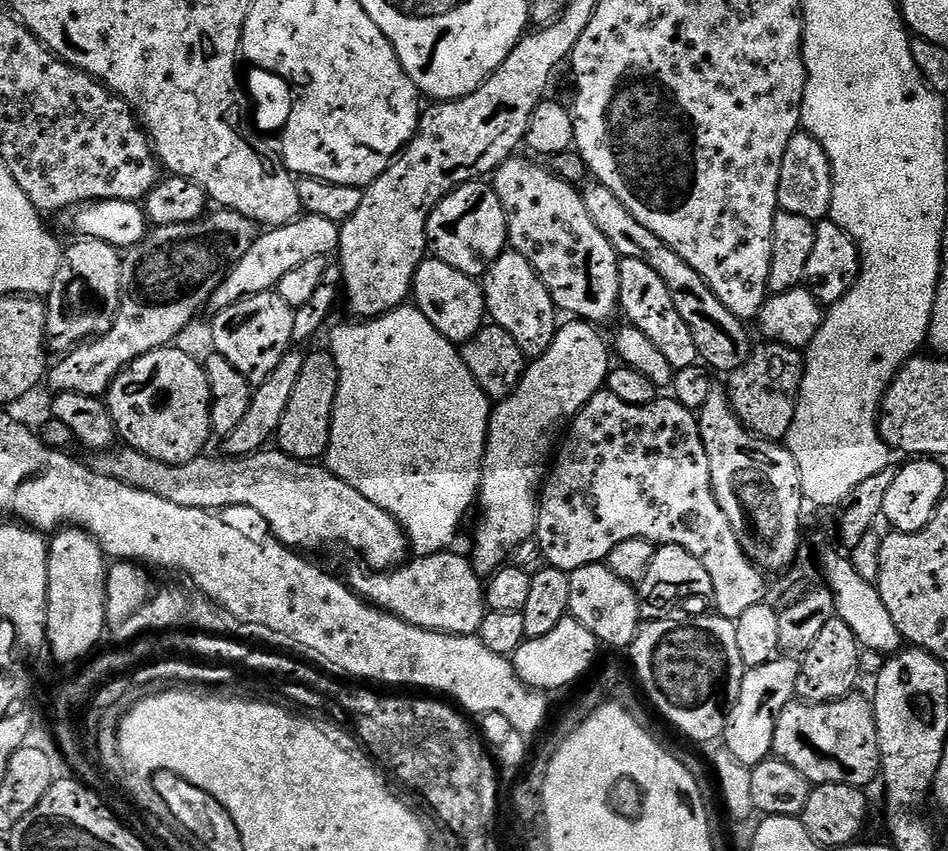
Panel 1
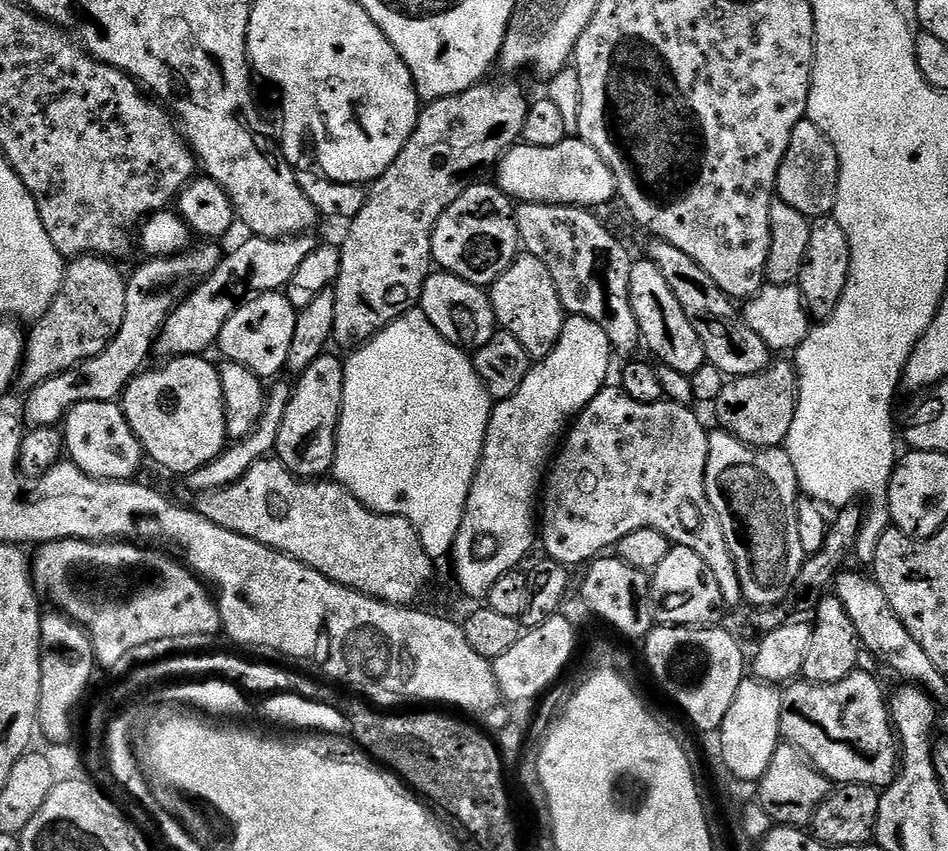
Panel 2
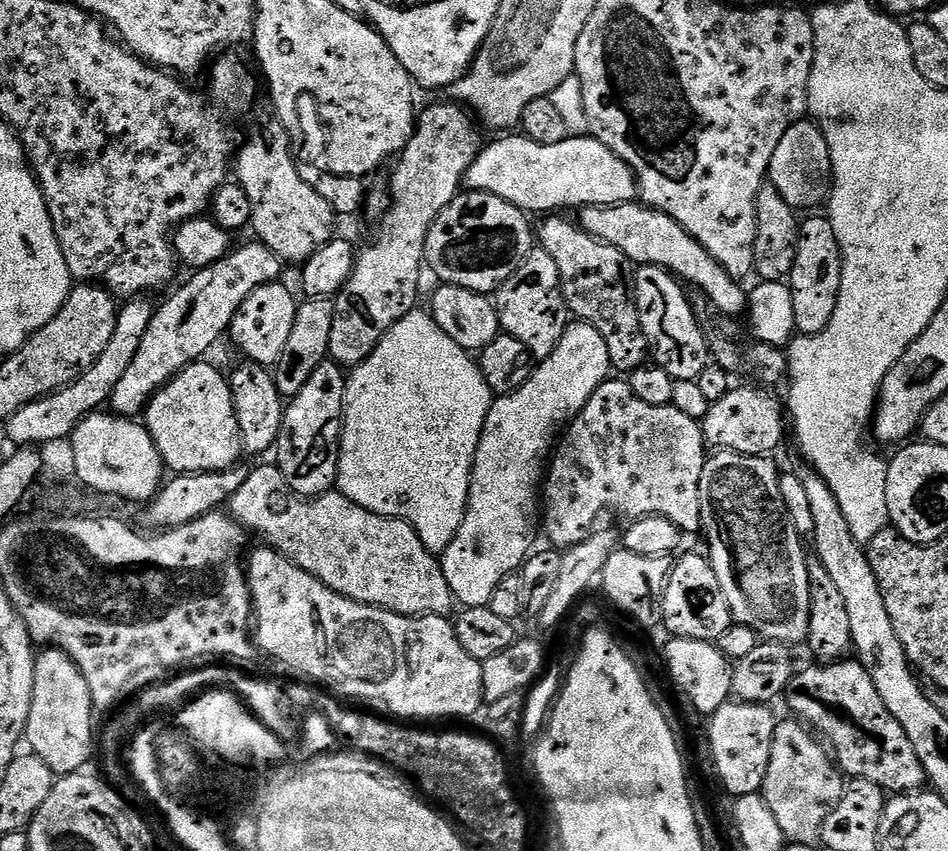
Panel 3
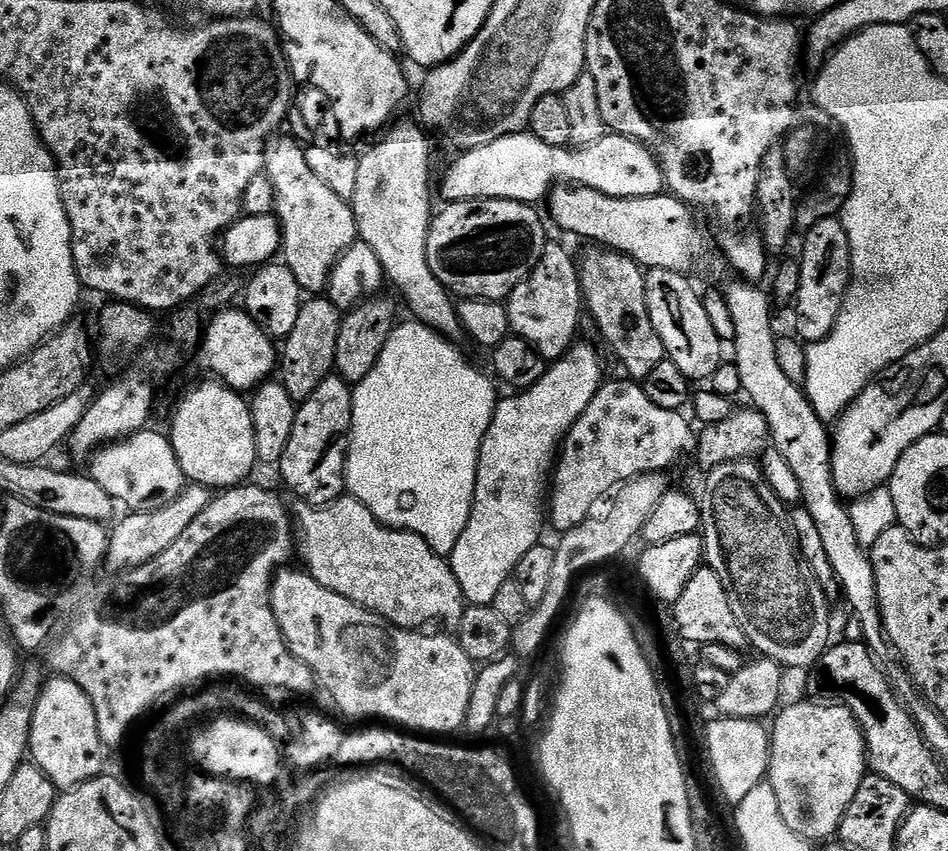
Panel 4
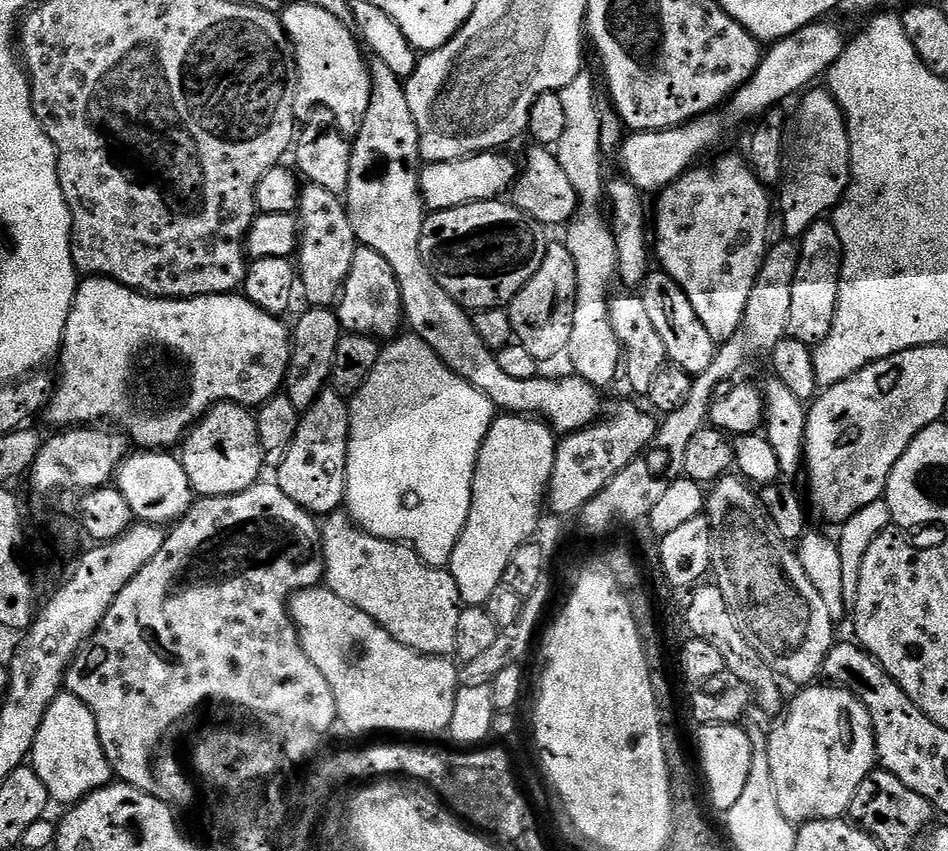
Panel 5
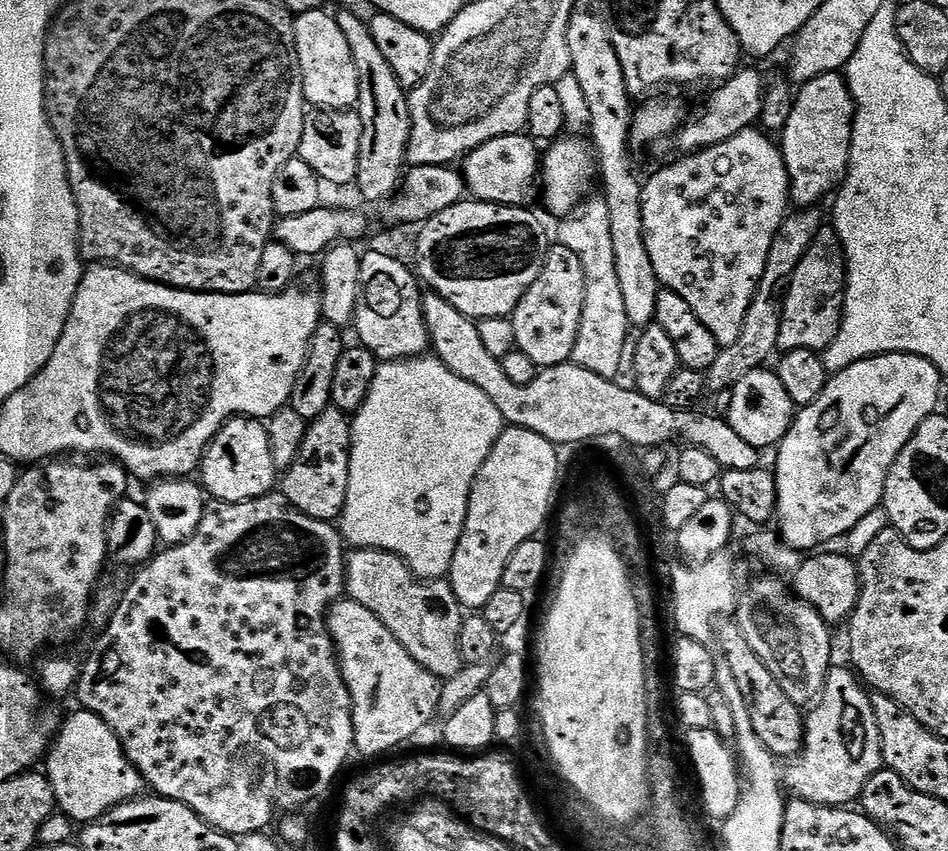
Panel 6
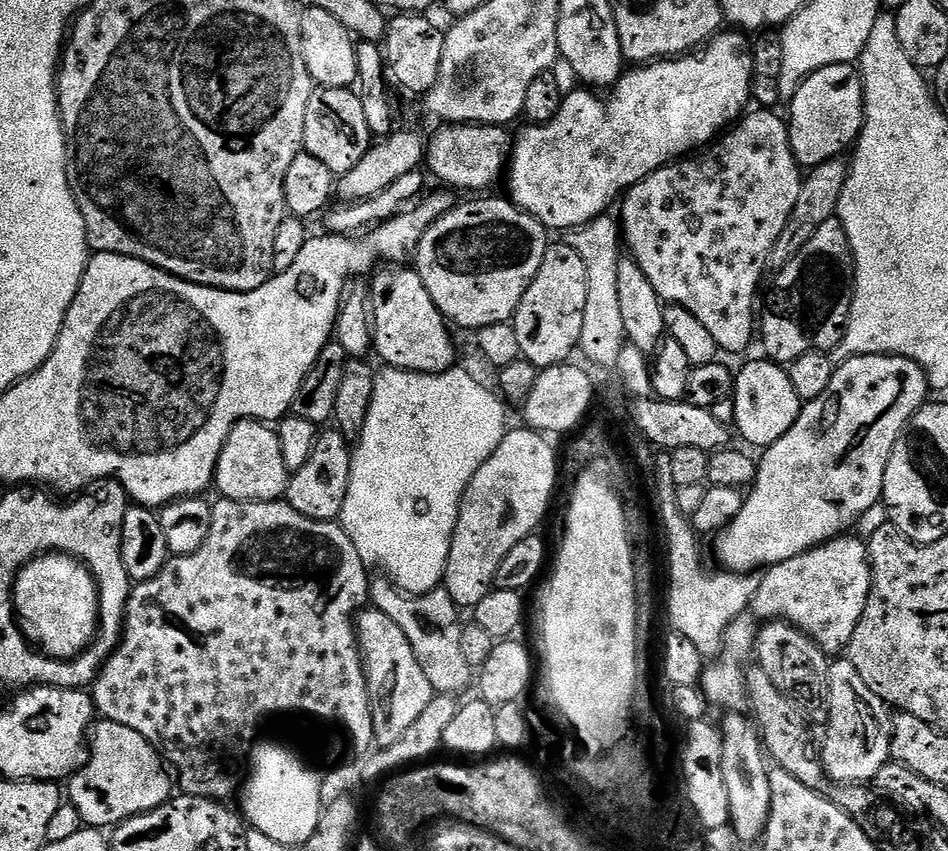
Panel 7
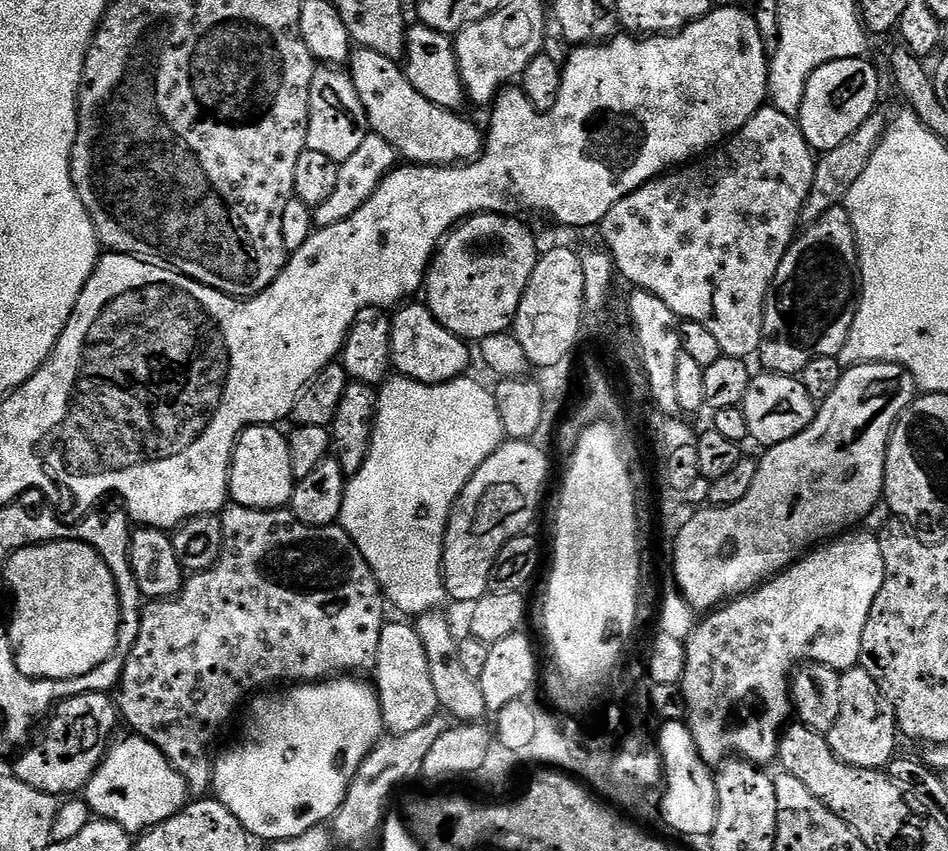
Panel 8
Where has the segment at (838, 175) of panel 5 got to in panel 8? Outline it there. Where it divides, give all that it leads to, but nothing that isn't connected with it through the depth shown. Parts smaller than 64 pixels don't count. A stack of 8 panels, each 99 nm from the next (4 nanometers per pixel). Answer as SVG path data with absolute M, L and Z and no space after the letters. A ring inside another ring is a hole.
M851 56L814 70L798 113L798 123L806 142L820 154L834 150L834 146L850 138L850 134L877 111L879 100L880 72L868 58Z

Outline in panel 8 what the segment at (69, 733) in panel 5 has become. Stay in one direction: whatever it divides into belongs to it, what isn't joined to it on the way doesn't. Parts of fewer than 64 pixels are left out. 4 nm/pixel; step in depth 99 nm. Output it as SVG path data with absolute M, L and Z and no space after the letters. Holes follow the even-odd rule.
M135 734L118 740L104 755L103 762L84 788L82 798L99 819L114 822L130 834L143 834L166 822L166 818L174 818L174 814L178 814L189 803L188 784L164 757L162 750L158 750L158 746L149 740L143 740Z

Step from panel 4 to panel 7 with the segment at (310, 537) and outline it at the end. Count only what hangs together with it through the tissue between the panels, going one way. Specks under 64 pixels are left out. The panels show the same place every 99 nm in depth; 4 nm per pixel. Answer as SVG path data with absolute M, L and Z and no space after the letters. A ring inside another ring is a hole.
M387 578L373 579L368 586L371 607L386 614L398 626L418 658L418 666L426 673L433 693L456 696L474 684L474 669L462 654L462 616L461 609L443 590L427 592L421 596L410 596L400 591Z

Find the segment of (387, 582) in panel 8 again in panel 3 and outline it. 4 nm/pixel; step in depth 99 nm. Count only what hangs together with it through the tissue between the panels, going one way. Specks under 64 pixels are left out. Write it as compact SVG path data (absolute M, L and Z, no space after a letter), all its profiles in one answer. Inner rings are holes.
M413 310L380 339L378 345L362 363L355 365L353 374L348 380L348 398L344 409L344 430L340 437L340 473L336 475L336 483L341 496L350 498L358 506L366 511L376 512L378 515L392 517L396 520L404 520L420 536L425 548L433 554L442 554L454 542L458 530L464 521L464 515L468 512L468 491L472 485L472 463L478 450L480 435L486 422L486 414L490 410L494 399L494 393L488 386L488 380L480 371L480 365L472 360L469 353L454 338L445 334L436 321L427 311Z

